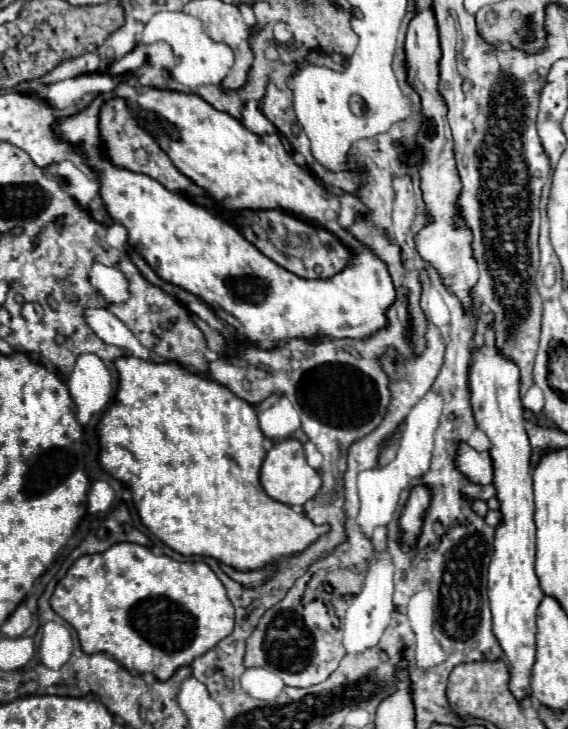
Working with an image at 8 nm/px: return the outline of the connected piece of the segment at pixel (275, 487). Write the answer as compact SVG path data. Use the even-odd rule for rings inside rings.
M285 439L275 443L261 467L261 485L269 497L287 505L305 505L321 489L321 475L307 463L303 443L299 439Z

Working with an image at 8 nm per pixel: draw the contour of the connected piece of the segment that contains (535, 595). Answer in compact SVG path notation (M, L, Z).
M493 331L483 333L483 345L477 349L469 371L471 407L481 431L491 439L491 457L495 465L493 485L501 501L503 523L495 529L495 551L489 565L489 601L493 613L493 633L509 665L509 691L521 703L529 697L531 671L535 663L535 617L543 601L543 591L535 575L535 523L533 523L533 479L529 467L529 439L525 435L525 413L519 399L519 369L503 359L495 349Z

